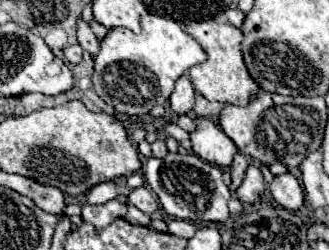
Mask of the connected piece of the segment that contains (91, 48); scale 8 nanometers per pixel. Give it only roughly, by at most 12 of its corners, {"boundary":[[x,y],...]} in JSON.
{"boundary":[[78,19],[78,43],[96,57],[100,41],[84,19]]}

